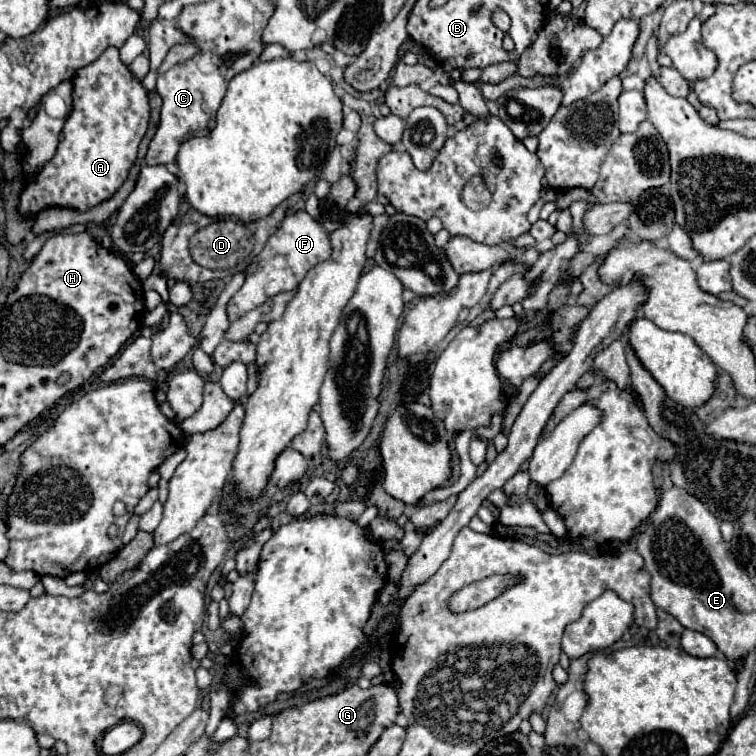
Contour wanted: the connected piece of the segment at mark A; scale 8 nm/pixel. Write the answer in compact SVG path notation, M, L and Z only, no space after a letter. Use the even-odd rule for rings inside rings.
M107 48L93 64L73 76L73 110L65 120L55 156L27 178L19 194L23 220L47 208L73 208L85 212L109 200L125 182L137 158L137 146L149 126L147 90L121 62L117 48Z

